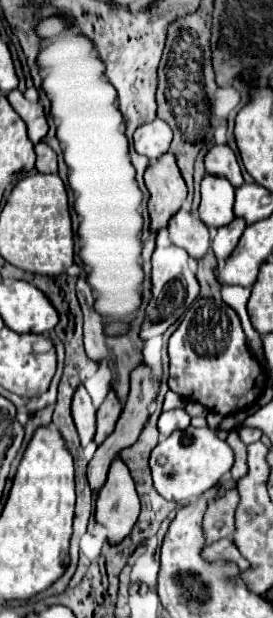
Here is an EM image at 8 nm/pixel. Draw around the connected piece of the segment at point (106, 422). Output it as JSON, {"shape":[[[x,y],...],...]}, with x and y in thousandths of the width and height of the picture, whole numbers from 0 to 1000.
{"shape":[[[407,631],[385,644],[385,650],[363,657],[355,663],[355,702],[348,702],[348,718],[370,718],[414,696],[421,686],[443,673],[451,663],[451,650],[429,644],[421,631]]]}

